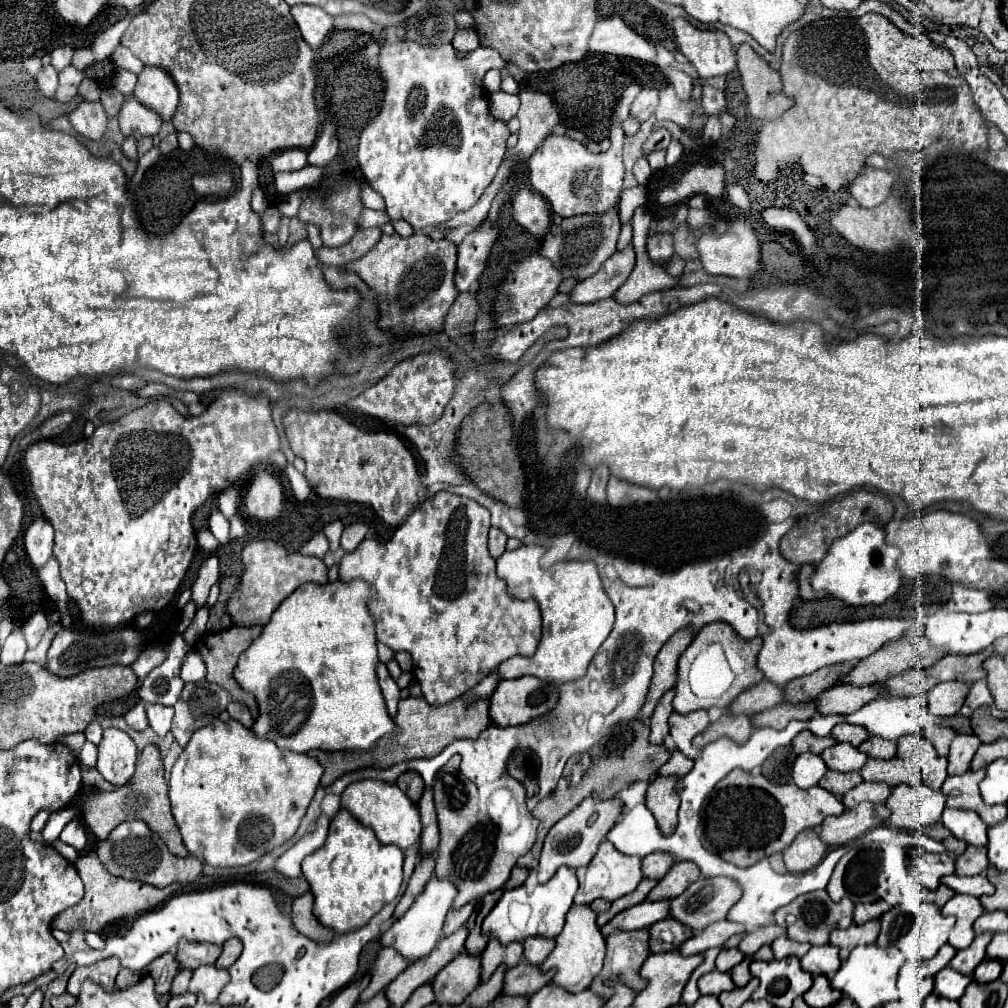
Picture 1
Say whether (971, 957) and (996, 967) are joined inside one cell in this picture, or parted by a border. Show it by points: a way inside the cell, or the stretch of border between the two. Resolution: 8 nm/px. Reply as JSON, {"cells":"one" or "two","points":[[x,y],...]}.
{"cells":"two","points":[[971,976],[974,973],[974,970],[979,965],[981,965],[981,963],[986,959]]}

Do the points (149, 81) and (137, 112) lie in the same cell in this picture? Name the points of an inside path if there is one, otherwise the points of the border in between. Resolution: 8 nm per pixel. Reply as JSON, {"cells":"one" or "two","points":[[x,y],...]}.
{"cells":"two","points":[[133,95],[140,102],[142,102],[142,104],[145,104],[146,106],[152,108],[154,112],[159,112],[163,116],[163,121]]}

